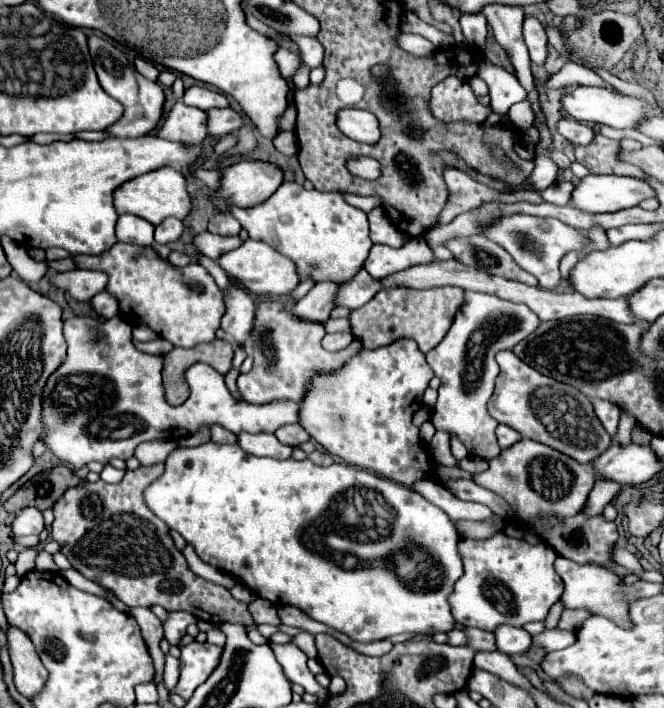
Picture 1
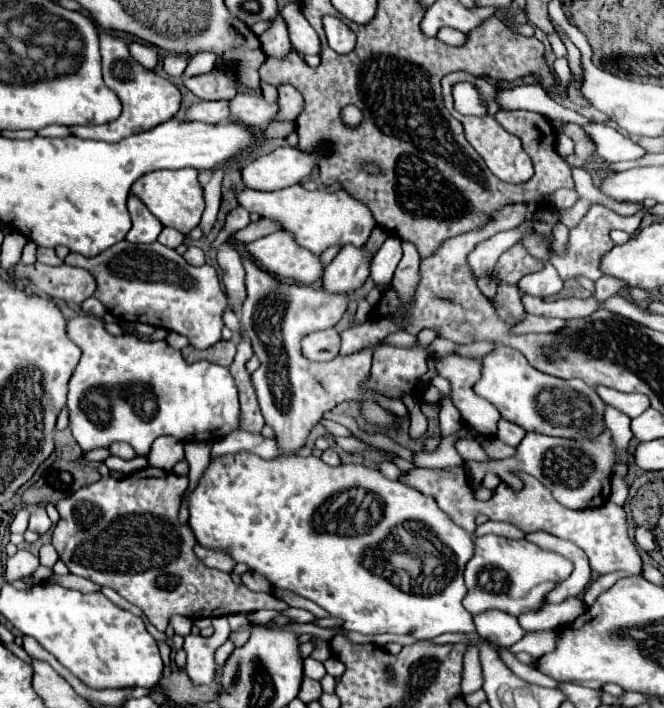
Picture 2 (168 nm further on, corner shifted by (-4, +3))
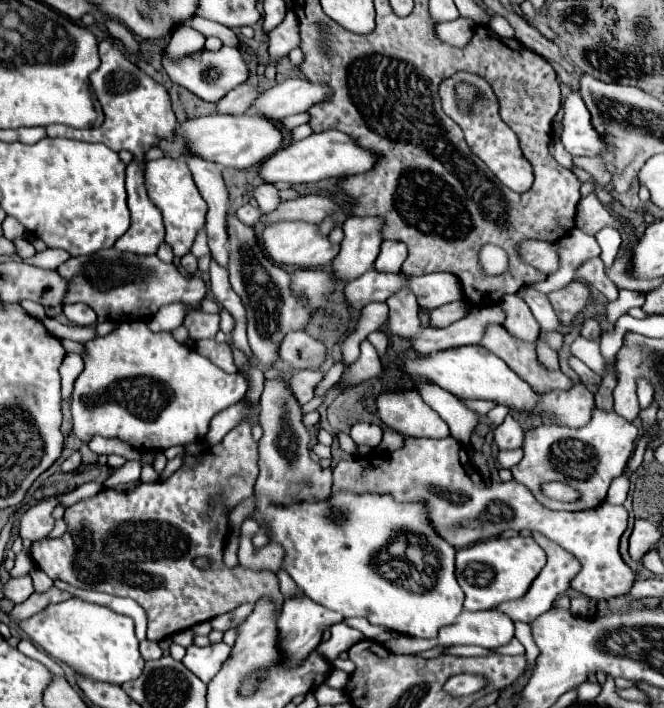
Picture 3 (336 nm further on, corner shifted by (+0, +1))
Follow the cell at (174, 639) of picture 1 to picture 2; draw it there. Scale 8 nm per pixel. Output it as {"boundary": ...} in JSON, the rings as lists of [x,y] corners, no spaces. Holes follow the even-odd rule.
{"boundary":[[[218,617],[214,619],[212,637],[202,637],[202,635],[184,637],[184,651],[188,655],[186,673],[194,685],[210,685],[214,681],[214,673],[216,673],[214,653],[228,639],[228,635],[230,635],[228,619]]]}

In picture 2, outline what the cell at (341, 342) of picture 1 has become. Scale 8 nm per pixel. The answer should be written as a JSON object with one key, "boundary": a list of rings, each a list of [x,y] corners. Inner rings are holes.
{"boundary":[[[330,327],[330,329],[306,335],[306,339],[302,341],[302,351],[308,359],[314,359],[314,361],[334,359],[340,353],[340,333],[338,333],[338,329]]]}

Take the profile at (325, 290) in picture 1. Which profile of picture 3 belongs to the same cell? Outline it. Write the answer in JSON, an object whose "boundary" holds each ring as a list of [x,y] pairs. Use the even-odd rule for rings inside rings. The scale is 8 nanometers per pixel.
{"boundary":[[[350,215],[342,229],[344,241],[338,257],[332,261],[332,269],[338,279],[352,281],[352,277],[360,277],[368,269],[372,269],[380,243],[382,243],[382,217],[356,217]]]}

